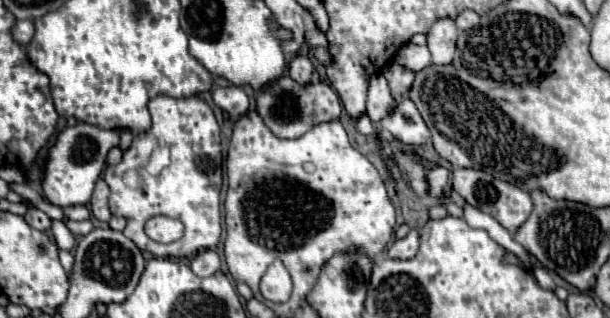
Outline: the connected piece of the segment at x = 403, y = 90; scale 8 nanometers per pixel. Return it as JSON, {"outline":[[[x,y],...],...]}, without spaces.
{"outline":[[[390,62],[390,66],[386,66],[386,70],[382,70],[382,74],[388,80],[392,94],[398,98],[404,98],[414,82],[414,74],[410,74],[410,70],[402,70],[402,66],[398,66],[398,62]]]}

